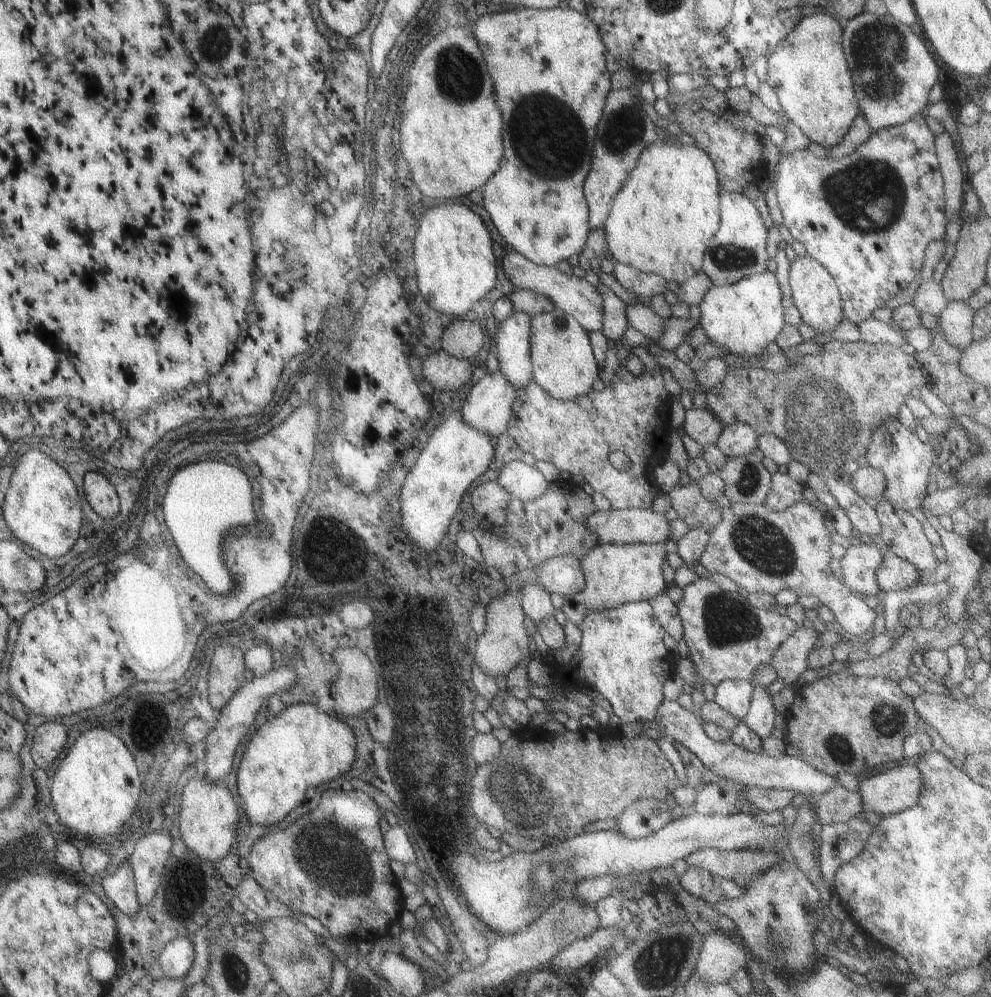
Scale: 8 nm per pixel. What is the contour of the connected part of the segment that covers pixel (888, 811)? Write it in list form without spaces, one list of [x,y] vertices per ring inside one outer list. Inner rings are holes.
[[[914,761],[889,765],[859,778],[858,790],[862,799],[862,809],[887,817],[904,809],[915,807],[922,792],[922,777],[914,766]]]

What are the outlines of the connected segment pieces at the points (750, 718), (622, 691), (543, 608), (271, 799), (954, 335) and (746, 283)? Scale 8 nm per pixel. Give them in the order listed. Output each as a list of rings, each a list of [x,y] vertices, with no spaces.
[[[752,684],[752,696],[747,713],[741,720],[749,730],[761,740],[770,735],[776,714],[771,703],[771,695],[768,688],[762,685]]]
[[[649,601],[628,602],[605,610],[587,610],[579,627],[577,652],[564,664],[568,673],[578,673],[583,683],[590,683],[592,689],[609,702],[621,723],[653,720],[663,699],[661,687],[664,679],[671,676],[673,662],[663,644],[666,633],[655,620]]]
[[[525,582],[519,588],[519,600],[521,600],[521,608],[534,625],[537,622],[543,622],[545,618],[553,617],[554,608],[549,601],[549,594],[543,592],[543,588],[539,588],[539,584],[529,584]]]
[[[298,702],[280,710],[275,716],[267,719],[263,726],[252,730],[252,735],[245,740],[243,752],[236,765],[235,797],[243,814],[253,824],[273,824],[279,822],[287,812],[303,800],[303,794],[308,787],[314,787],[339,778],[349,770],[355,758],[355,738],[349,726],[333,714],[321,712],[317,706]]]
[[[967,301],[945,303],[943,310],[938,314],[939,327],[943,338],[951,346],[963,350],[973,342],[971,334],[973,313]]]
[[[769,271],[741,278],[730,285],[712,285],[698,302],[697,324],[709,342],[730,354],[751,357],[771,344],[783,328],[781,292]]]

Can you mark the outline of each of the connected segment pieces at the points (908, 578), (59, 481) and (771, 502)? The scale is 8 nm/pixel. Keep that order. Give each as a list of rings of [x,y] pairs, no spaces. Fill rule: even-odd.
[[[887,553],[875,572],[875,579],[880,592],[884,593],[914,586],[919,582],[920,575],[913,564]]]
[[[35,450],[17,458],[17,466],[5,490],[1,514],[12,536],[49,558],[63,556],[71,546],[75,546],[84,522],[81,500],[67,472],[43,452]]]
[[[777,471],[770,475],[770,488],[762,504],[770,510],[781,511],[802,501],[806,482],[795,482],[789,475]]]

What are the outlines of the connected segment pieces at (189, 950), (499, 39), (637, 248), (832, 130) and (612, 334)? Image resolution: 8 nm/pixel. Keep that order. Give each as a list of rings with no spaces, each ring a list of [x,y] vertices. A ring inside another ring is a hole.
[[[191,936],[177,937],[161,948],[157,964],[162,978],[183,978],[195,960]]]
[[[565,3],[550,9],[516,7],[483,14],[475,22],[473,38],[483,52],[482,59],[493,78],[495,106],[503,116],[501,164],[481,186],[483,206],[495,230],[512,250],[537,265],[554,266],[571,255],[579,255],[590,231],[581,186],[589,171],[589,152],[604,97],[611,90],[603,41],[592,20]]]
[[[656,139],[641,151],[637,158],[637,166],[629,172],[629,178],[611,200],[609,214],[602,226],[608,252],[615,262],[623,263],[642,273],[657,274],[672,287],[685,282],[701,270],[707,242],[719,228],[719,192],[715,164],[705,152],[694,144],[683,145]]]
[[[812,12],[802,17],[767,57],[765,82],[773,90],[780,113],[810,142],[830,149],[839,144],[857,118],[851,74],[840,43],[844,22],[834,16]]]
[[[601,282],[597,284],[596,289],[602,302],[602,327],[599,330],[606,339],[616,342],[628,327],[625,304]]]

